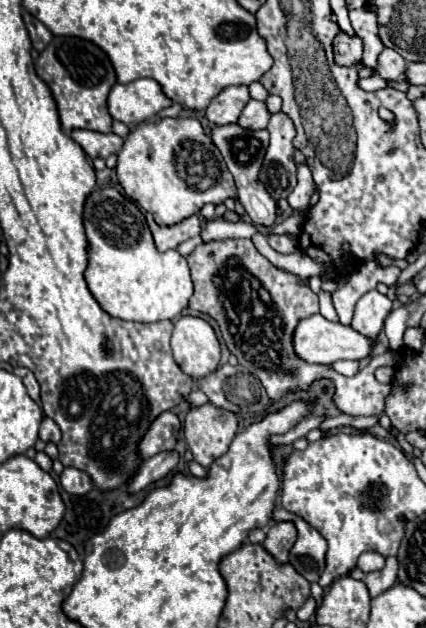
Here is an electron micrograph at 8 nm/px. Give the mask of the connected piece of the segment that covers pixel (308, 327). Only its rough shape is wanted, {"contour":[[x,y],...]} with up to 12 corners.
{"contour":[[321,314],[299,320],[295,354],[309,364],[367,358],[371,340]]}

